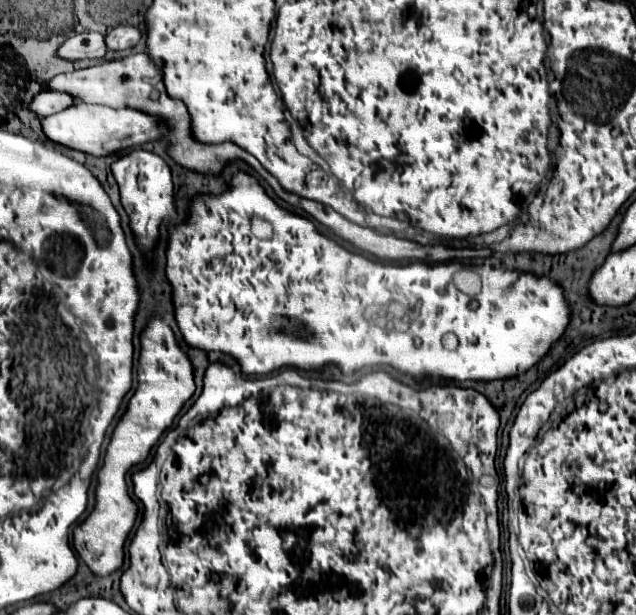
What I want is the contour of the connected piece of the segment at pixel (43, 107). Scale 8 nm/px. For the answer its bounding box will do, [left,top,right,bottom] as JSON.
[28,91,74,117]

